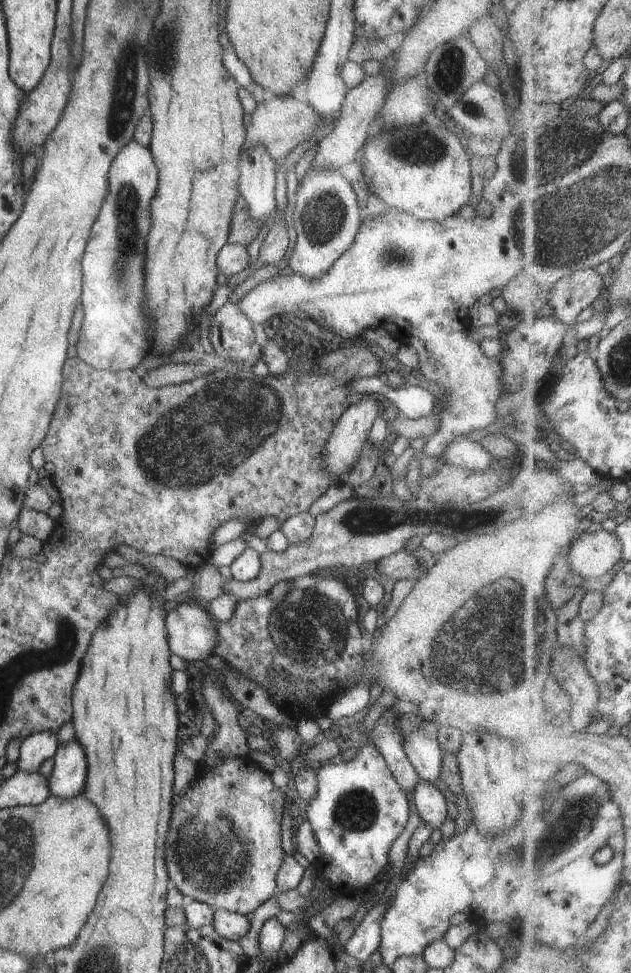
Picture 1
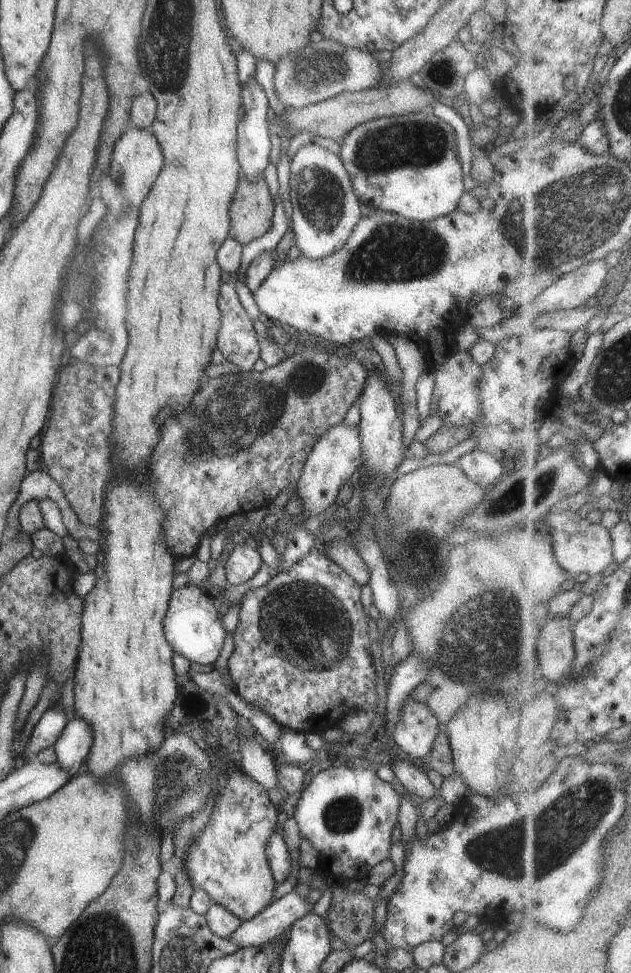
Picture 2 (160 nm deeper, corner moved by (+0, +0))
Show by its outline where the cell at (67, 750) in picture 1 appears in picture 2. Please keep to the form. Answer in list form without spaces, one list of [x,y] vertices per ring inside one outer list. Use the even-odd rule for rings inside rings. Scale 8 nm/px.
[[[75,717],[68,720],[54,742],[56,761],[70,774],[78,774],[79,765],[86,760],[92,745],[92,730],[88,722]]]

